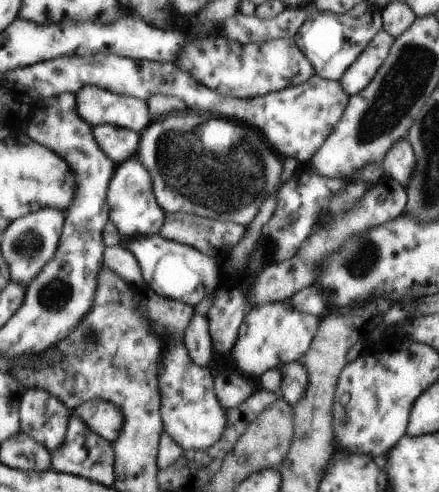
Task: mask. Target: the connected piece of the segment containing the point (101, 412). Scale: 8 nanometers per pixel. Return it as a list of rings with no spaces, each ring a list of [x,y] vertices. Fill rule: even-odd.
[[[90,399],[74,409],[86,426],[107,441],[114,442],[123,427],[123,414],[113,402],[102,399]]]

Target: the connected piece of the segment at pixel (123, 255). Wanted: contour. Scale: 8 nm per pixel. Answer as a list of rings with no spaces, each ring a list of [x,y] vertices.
[[[120,245],[108,247],[103,252],[103,264],[121,276],[130,286],[138,286],[138,290],[146,289],[141,266],[134,253]]]

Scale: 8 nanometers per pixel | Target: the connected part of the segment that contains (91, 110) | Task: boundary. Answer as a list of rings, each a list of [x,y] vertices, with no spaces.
[[[98,86],[82,87],[75,96],[79,115],[92,126],[116,124],[141,133],[150,124],[150,106],[138,97],[112,94]]]

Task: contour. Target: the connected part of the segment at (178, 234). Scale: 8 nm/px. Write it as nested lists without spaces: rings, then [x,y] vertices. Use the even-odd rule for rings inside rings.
[[[167,213],[163,222],[163,228],[158,233],[166,240],[190,245],[199,249],[201,253],[209,257],[215,257],[218,260],[227,259],[231,248],[240,240],[245,233],[247,226],[238,223],[221,223],[214,219],[202,218],[194,213]]]

